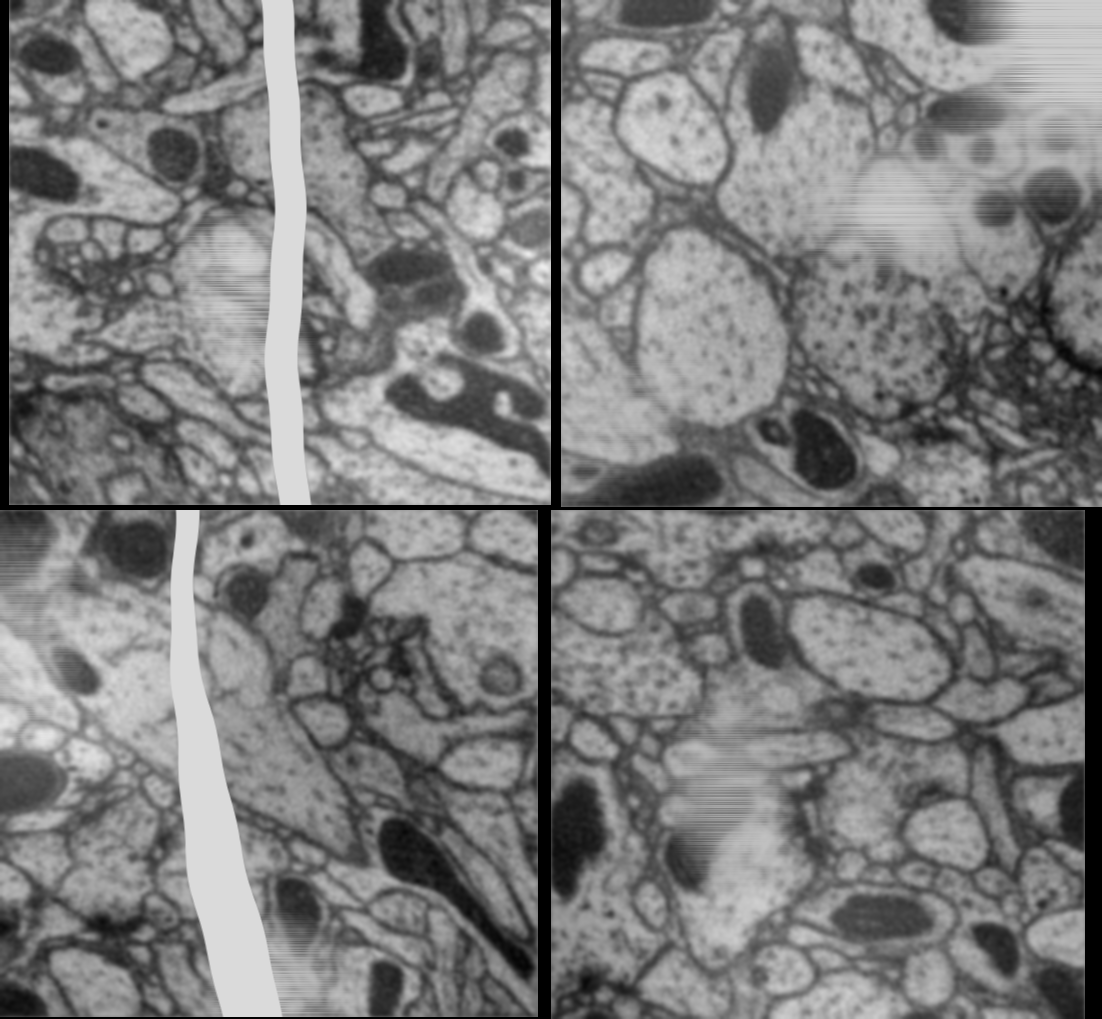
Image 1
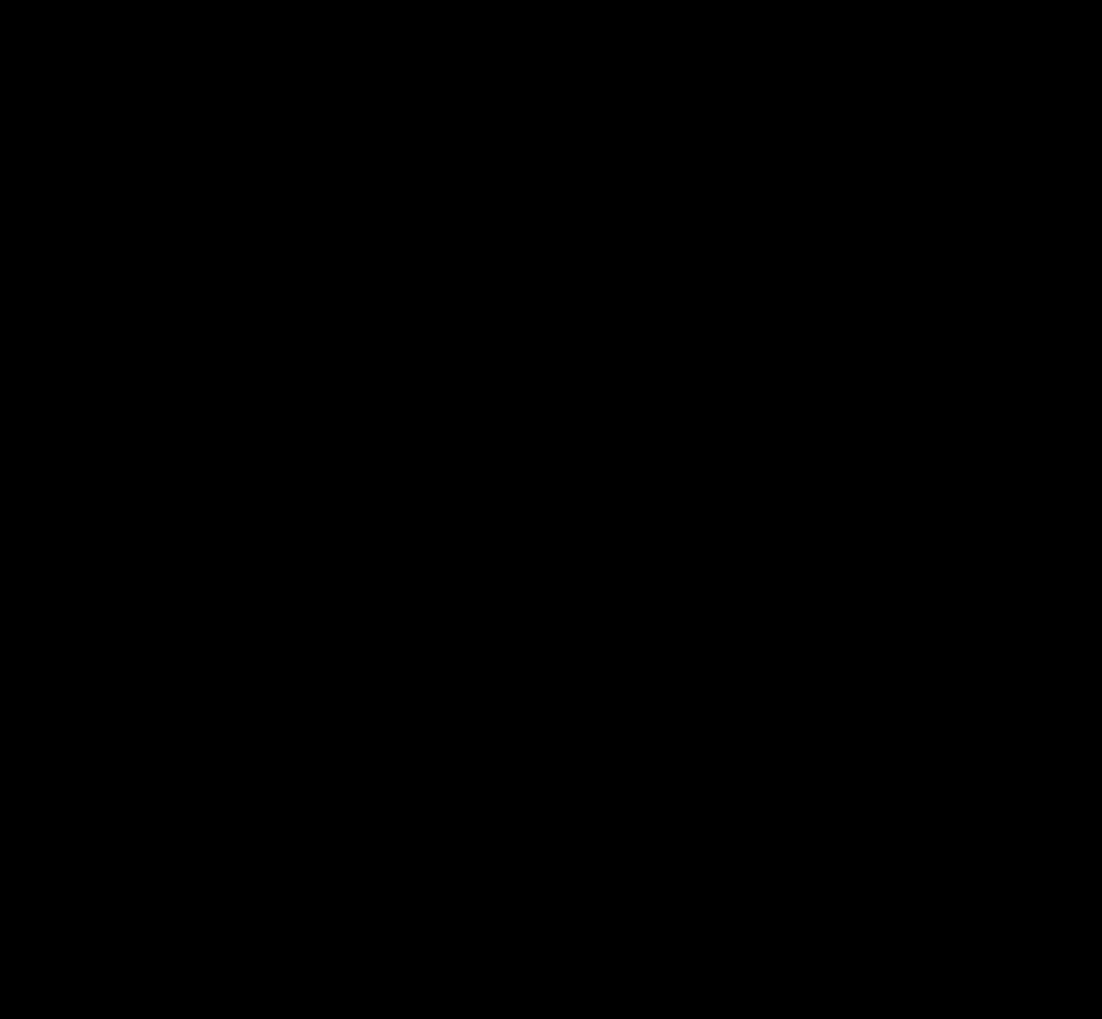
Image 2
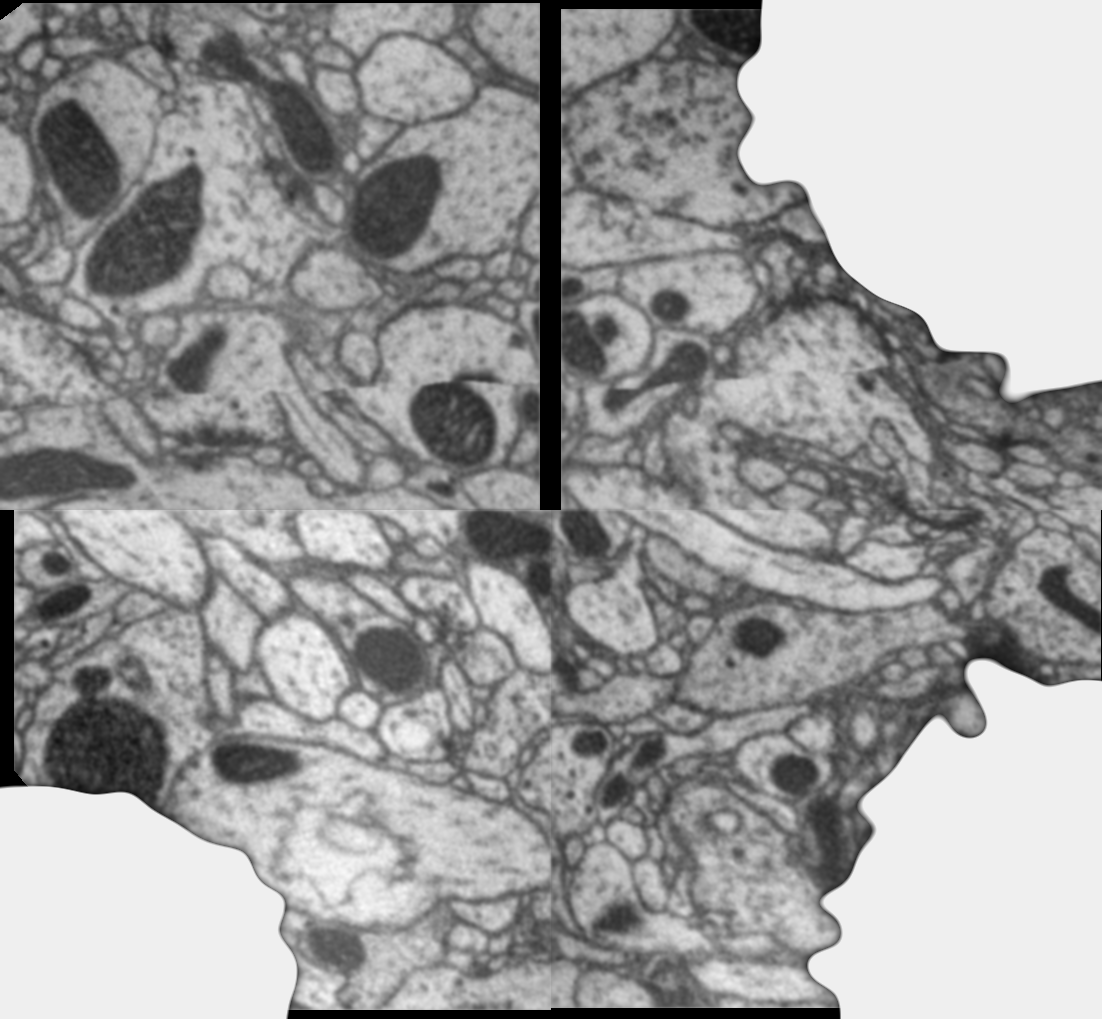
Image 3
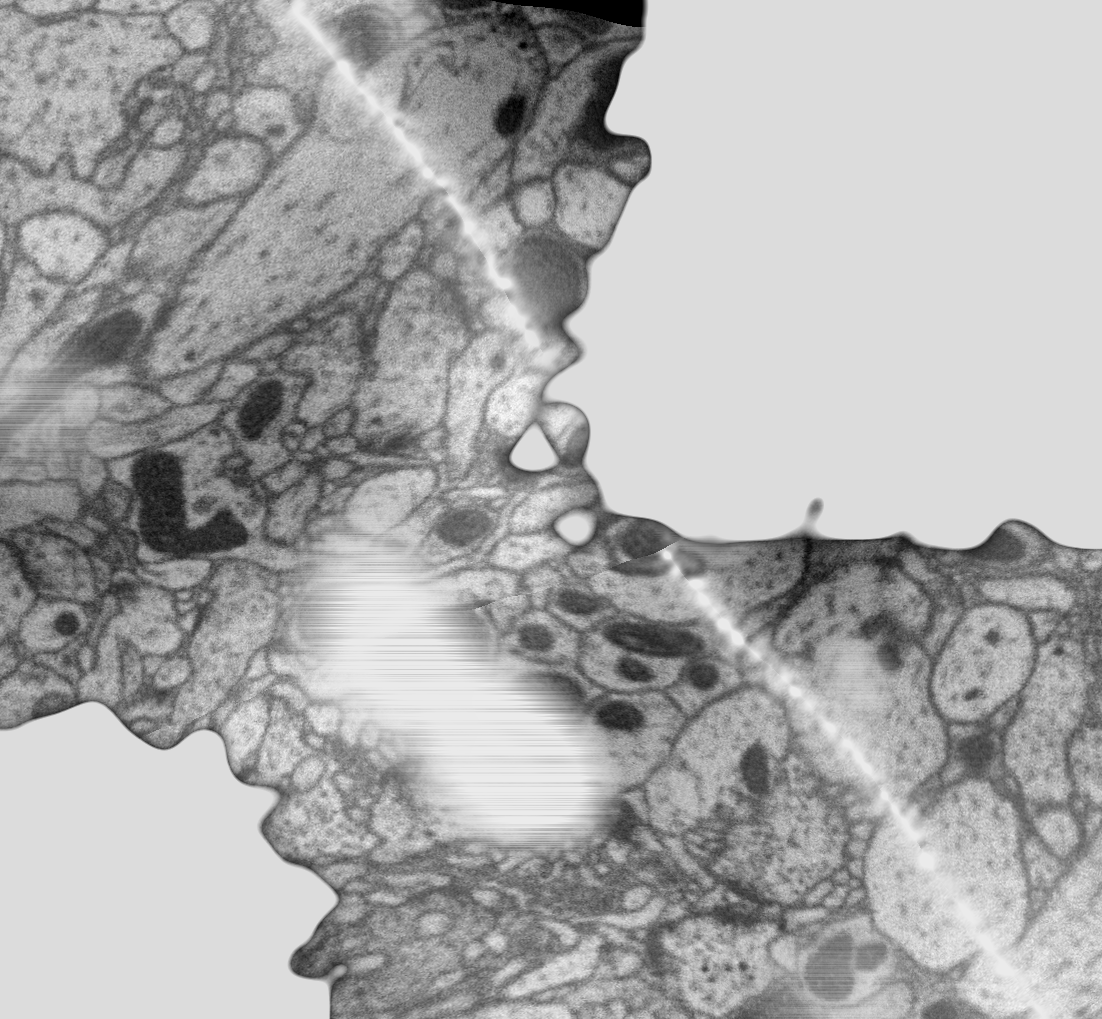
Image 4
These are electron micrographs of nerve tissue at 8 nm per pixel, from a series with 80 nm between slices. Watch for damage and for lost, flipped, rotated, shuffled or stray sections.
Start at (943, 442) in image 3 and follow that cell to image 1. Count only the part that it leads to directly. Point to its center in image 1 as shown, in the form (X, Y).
(142, 402)

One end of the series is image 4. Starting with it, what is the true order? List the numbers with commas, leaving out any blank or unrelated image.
4, 1, 3

